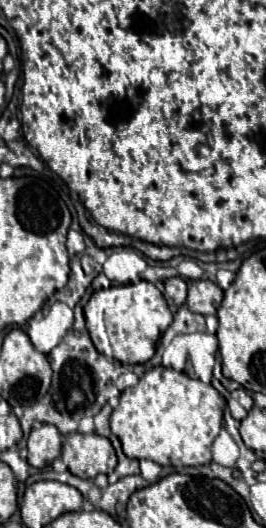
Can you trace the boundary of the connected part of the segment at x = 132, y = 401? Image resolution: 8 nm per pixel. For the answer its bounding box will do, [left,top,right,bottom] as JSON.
[111,366,225,468]

